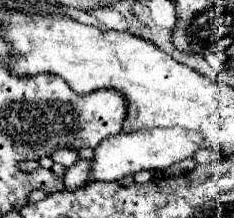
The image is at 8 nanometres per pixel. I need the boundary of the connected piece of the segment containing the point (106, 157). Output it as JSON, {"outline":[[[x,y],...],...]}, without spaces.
{"outline":[[[150,129],[148,133],[118,133],[106,137],[96,149],[92,157],[90,167],[90,181],[120,181],[126,175],[134,175],[144,169],[166,169],[176,161],[182,161],[186,157],[192,157],[198,149],[198,135],[186,133],[186,129]]]}

